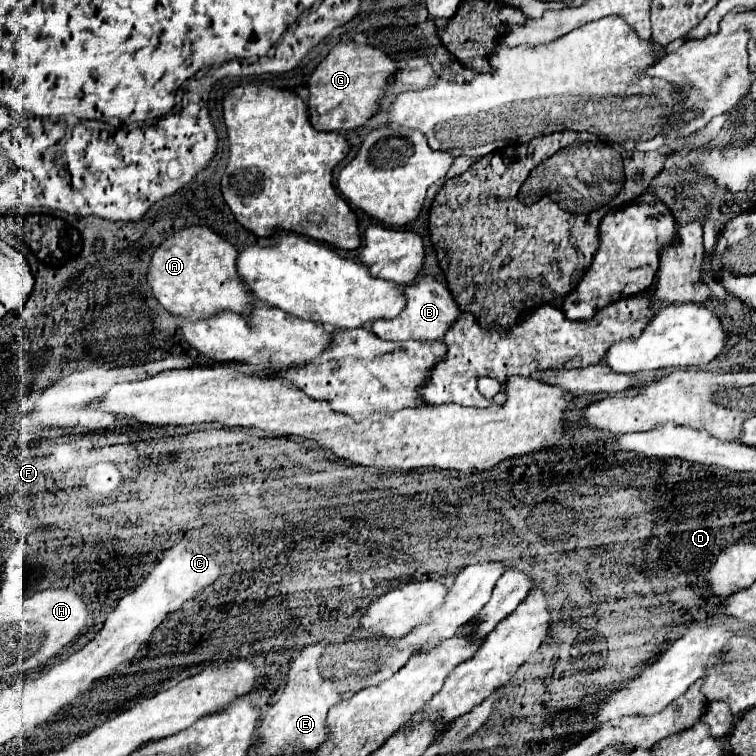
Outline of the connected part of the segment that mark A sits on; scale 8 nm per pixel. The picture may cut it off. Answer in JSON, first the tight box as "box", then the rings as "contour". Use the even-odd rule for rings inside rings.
{"box":[146,226,254,318],"contour":[[[186,226],[168,234],[154,248],[146,280],[154,298],[172,314],[188,318],[212,316],[220,310],[248,314],[254,298],[236,276],[236,252],[236,246],[220,238],[208,226]]]}

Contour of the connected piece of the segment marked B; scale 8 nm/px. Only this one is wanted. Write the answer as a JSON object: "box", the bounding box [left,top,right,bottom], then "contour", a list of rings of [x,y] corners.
{"box":[372,272,460,340],"contour":[[[420,272],[412,284],[404,284],[400,290],[406,298],[404,310],[396,318],[380,318],[372,322],[372,332],[384,340],[440,340],[444,330],[452,326],[452,320],[456,320],[456,314],[460,314],[460,308],[448,288],[442,286],[432,274]]]}

